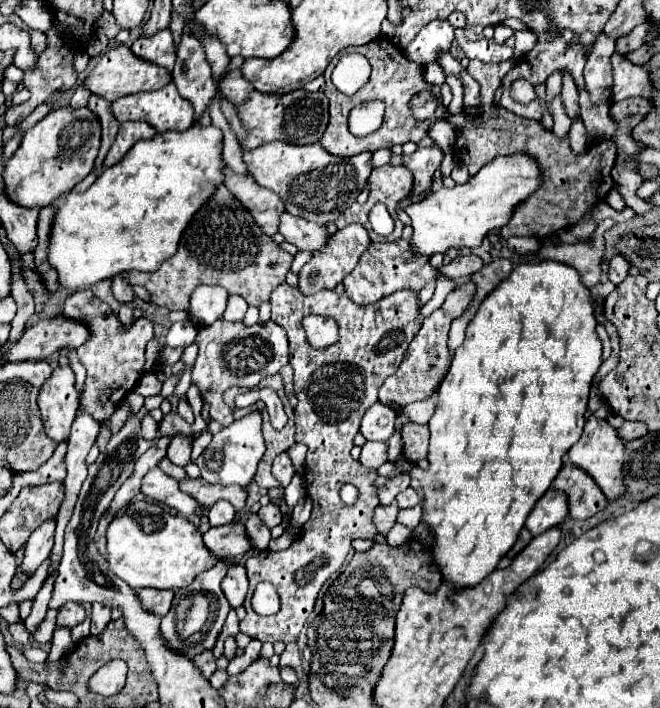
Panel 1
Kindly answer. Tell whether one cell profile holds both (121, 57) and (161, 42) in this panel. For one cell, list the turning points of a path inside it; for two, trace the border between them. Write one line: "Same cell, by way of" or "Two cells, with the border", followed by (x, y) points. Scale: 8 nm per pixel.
Two cells, with the border (130, 48), (130, 51), (136, 57), (139, 57), (139, 60), (150, 62), (151, 64), (158, 65), (159, 68), (164, 68), (167, 72), (171, 72)

